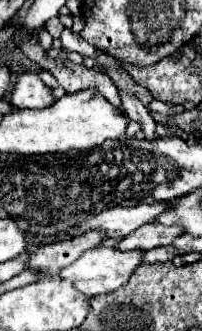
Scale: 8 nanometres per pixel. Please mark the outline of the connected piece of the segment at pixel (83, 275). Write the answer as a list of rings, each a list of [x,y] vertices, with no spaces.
[[[93,248],[91,252],[83,252],[83,256],[79,256],[71,266],[63,268],[59,272],[59,276],[63,276],[65,280],[73,280],[75,288],[79,292],[83,292],[87,298],[91,296],[99,296],[99,294],[107,294],[107,292],[115,292],[117,288],[121,288],[123,284],[127,284],[131,272],[141,264],[141,250],[129,250],[129,252],[121,252],[115,248]]]

